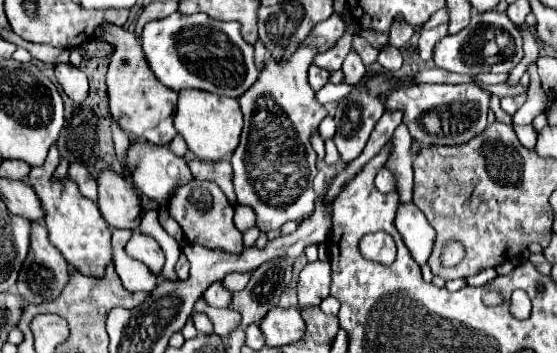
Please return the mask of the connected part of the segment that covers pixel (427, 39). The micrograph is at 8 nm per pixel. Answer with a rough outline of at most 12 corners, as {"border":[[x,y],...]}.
{"border":[[448,26],[420,32],[416,46],[420,60],[432,58],[434,44],[446,36]]}

